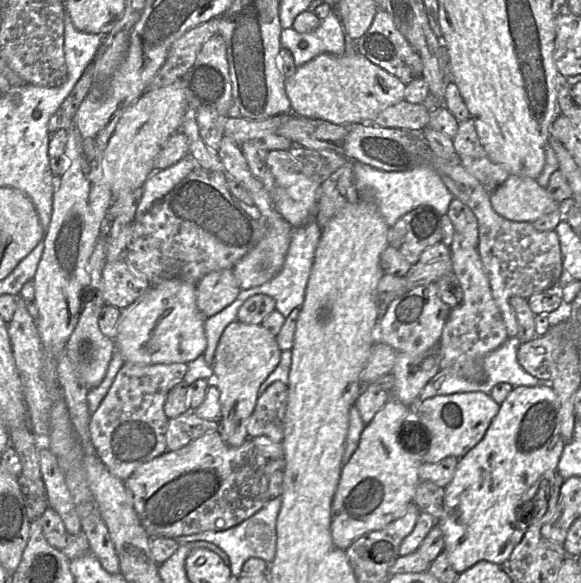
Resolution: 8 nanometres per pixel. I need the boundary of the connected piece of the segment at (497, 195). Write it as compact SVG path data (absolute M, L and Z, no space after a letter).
M514 174L490 193L490 203L500 216L516 222L533 222L560 208L535 179Z

